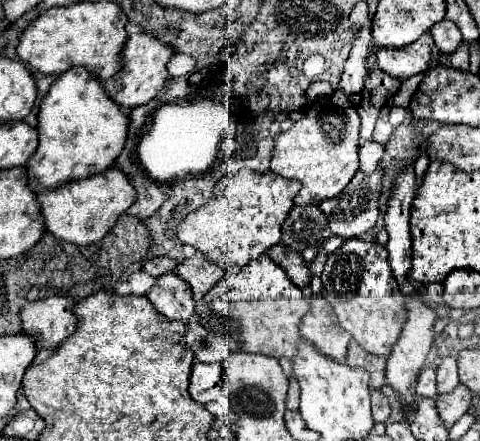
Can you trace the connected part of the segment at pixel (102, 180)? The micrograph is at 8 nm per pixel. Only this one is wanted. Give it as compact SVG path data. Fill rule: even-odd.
M108 168L106 174L94 174L84 180L68 182L60 188L38 194L42 216L48 232L56 238L74 244L92 244L102 240L116 224L116 220L134 204L136 190L130 178L120 168Z

